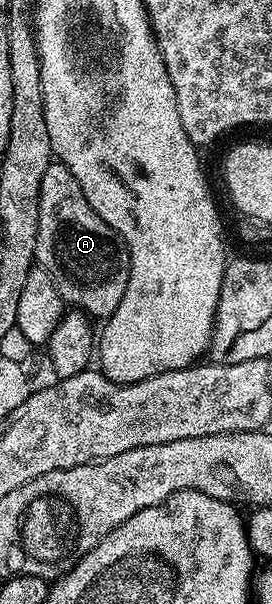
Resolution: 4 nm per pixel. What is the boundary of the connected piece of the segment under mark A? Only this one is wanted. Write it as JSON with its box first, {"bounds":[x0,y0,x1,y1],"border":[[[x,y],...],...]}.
{"bounds":[34,160,130,320],"border":[[[57,160],[51,161],[44,180],[40,180],[40,220],[34,257],[40,269],[52,276],[52,284],[56,284],[56,292],[67,307],[81,310],[94,320],[110,318],[120,308],[130,275],[126,243],[92,212],[92,204],[88,204],[76,176]]]}

